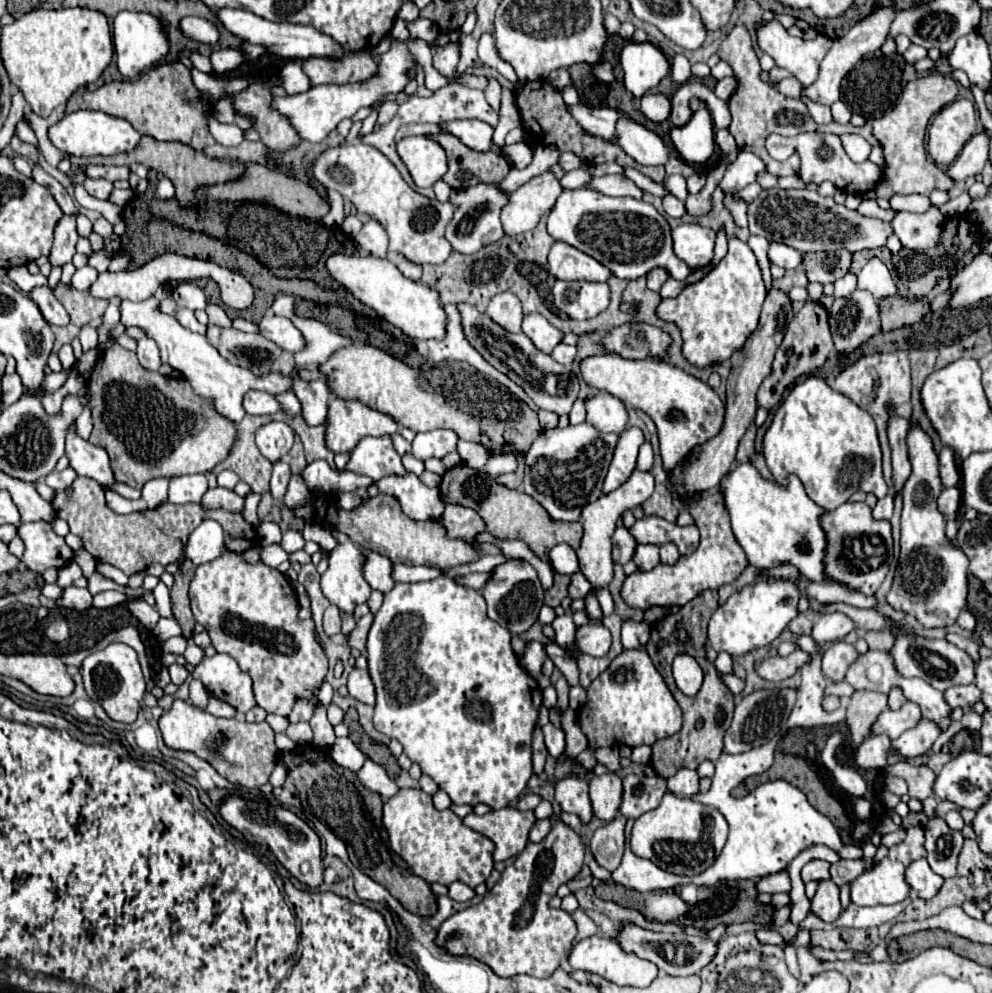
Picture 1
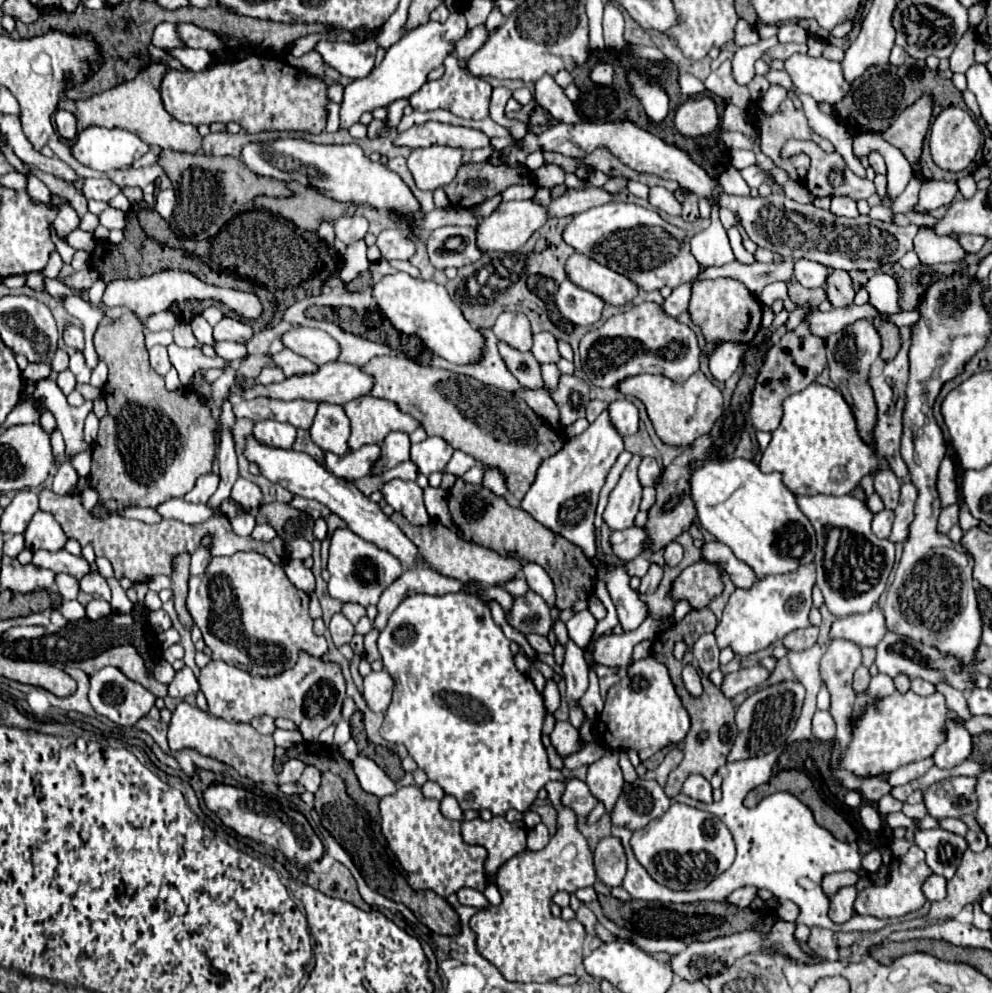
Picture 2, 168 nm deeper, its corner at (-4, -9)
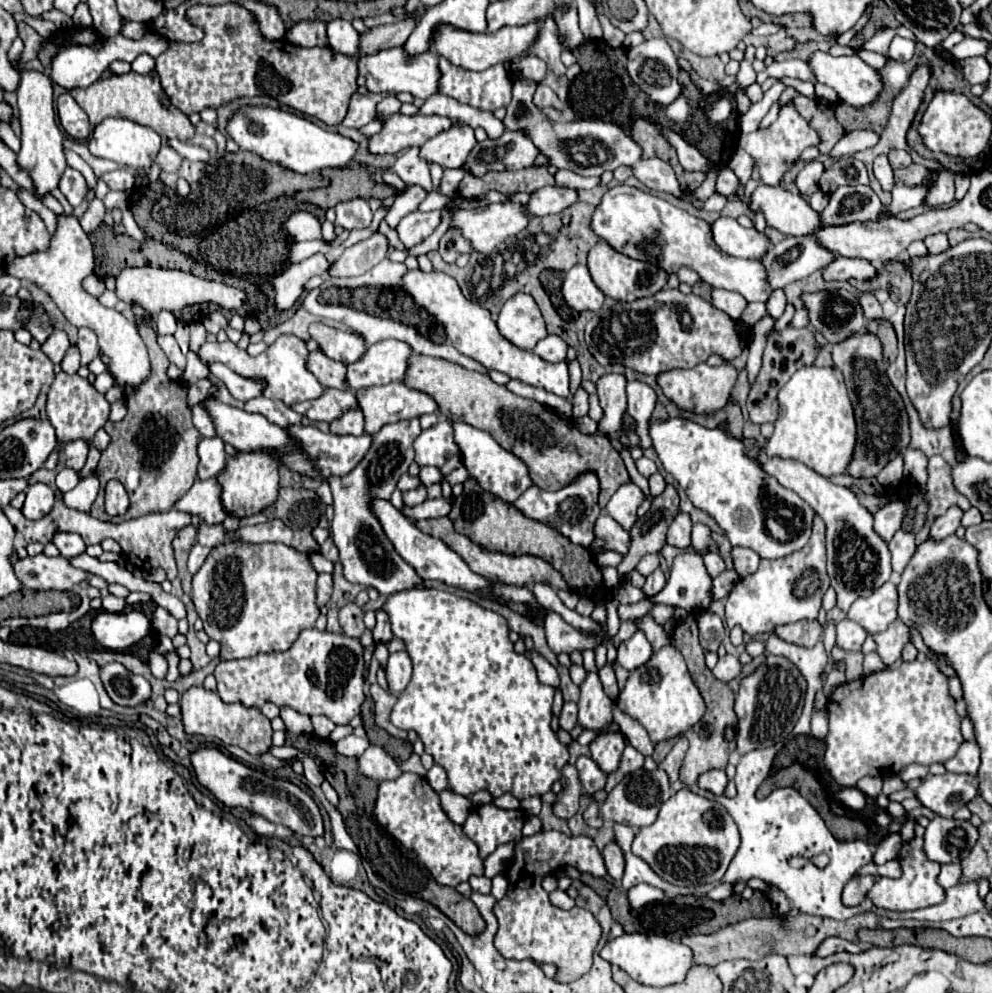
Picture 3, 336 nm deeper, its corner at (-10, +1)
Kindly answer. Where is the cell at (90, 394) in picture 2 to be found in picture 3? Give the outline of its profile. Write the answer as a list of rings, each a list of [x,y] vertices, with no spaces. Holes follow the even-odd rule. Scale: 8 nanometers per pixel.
[[[79,328],[79,340],[77,340],[81,356],[81,366],[87,366],[93,358],[99,356],[99,346],[97,346],[97,336],[89,328]]]

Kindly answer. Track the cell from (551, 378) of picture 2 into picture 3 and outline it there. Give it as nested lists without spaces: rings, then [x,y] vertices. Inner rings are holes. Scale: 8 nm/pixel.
[[[417,268],[417,270],[409,270],[403,276],[401,288],[405,294],[409,294],[413,298],[413,302],[417,306],[425,308],[445,328],[447,340],[461,354],[481,362],[489,370],[499,370],[503,374],[509,374],[511,378],[523,380],[525,384],[545,388],[563,398],[569,396],[567,362],[551,364],[551,362],[539,358],[537,354],[533,354],[531,350],[521,350],[515,344],[511,344],[505,336],[501,336],[491,314],[485,308],[481,308],[479,304],[473,304],[471,300],[467,300],[451,276],[447,276],[443,272],[423,272]]]

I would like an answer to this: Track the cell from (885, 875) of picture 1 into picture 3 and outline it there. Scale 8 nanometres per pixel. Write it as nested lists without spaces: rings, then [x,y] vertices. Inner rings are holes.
[[[913,838],[909,842],[903,844],[901,854],[899,854],[899,862],[903,868],[903,876],[893,880],[893,878],[877,878],[877,882],[873,884],[873,888],[869,890],[867,898],[877,906],[877,908],[885,908],[885,910],[917,910],[917,908],[925,908],[925,906],[933,906],[939,904],[945,898],[945,890],[937,884],[937,874],[939,874],[939,864],[931,862],[925,856],[923,850],[923,838]]]

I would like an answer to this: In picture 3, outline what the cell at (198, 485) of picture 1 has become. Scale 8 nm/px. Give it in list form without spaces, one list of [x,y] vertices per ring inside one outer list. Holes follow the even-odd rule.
[[[201,438],[199,442],[199,480],[215,478],[225,468],[225,450],[221,438]]]

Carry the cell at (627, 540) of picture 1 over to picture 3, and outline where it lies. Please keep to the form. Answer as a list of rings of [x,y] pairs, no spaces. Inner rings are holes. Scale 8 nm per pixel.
[[[645,554],[641,558],[641,562],[637,564],[637,570],[643,574],[643,576],[649,576],[655,568],[659,568],[659,556],[657,554]]]

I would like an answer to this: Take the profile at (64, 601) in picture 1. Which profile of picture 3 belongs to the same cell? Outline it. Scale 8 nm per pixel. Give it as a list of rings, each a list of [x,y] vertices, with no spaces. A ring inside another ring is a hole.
[[[107,594],[103,598],[103,610],[107,610],[107,612],[123,612],[125,610],[125,600],[115,598],[113,594]]]

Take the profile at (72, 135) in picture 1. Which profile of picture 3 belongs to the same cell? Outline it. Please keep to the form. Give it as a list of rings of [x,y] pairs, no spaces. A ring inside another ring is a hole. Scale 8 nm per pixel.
[[[105,118],[103,122],[99,122],[93,130],[93,134],[87,140],[89,152],[97,158],[105,158],[105,160],[113,160],[125,168],[133,168],[133,170],[147,170],[153,164],[155,154],[159,152],[161,146],[161,138],[157,132],[153,132],[147,126],[135,124],[131,120],[125,118]]]

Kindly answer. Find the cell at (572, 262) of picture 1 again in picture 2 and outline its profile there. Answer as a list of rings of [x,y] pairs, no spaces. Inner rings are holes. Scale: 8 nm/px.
[[[579,252],[567,260],[565,272],[571,282],[597,294],[603,302],[613,306],[627,306],[639,294],[637,284],[633,284],[627,276],[621,276],[619,272],[613,272],[611,268]]]

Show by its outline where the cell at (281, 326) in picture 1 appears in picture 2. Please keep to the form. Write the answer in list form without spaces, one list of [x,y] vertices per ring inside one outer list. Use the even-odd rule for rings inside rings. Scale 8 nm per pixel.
[[[303,326],[293,328],[281,340],[289,350],[309,358],[317,366],[329,364],[337,360],[337,356],[341,354],[337,340],[333,340],[327,332],[321,332],[315,328],[303,328]]]

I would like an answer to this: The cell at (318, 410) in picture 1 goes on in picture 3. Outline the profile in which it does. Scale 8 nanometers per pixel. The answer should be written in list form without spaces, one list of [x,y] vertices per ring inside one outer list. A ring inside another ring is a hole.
[[[359,408],[347,410],[343,416],[335,418],[329,424],[329,430],[331,430],[331,434],[337,434],[337,436],[345,436],[345,434],[361,436],[363,434],[363,414],[361,414],[361,410]]]

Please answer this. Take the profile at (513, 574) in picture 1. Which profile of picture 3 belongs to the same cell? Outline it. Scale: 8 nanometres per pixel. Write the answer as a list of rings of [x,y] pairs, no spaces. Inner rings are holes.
[[[551,610],[545,612],[545,636],[547,636],[549,648],[551,648],[555,654],[561,654],[561,652],[567,652],[567,654],[569,654],[569,652],[573,652],[573,650],[583,650],[583,648],[593,650],[601,640],[607,640],[607,638],[601,638],[601,636],[585,636],[585,634],[577,632],[573,626],[569,626],[569,624],[561,618],[561,614],[551,612]]]

